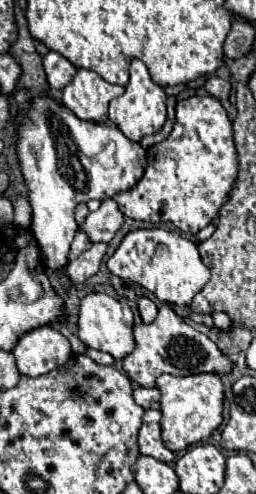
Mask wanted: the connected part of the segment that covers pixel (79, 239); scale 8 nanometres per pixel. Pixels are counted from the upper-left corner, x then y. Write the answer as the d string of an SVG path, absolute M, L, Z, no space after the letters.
M78 230L76 232L76 236L74 236L74 242L72 242L72 248L70 248L70 254L68 254L68 258L70 260L76 260L84 250L88 250L92 246L92 242L90 242L90 238L86 236L86 232L84 230Z

